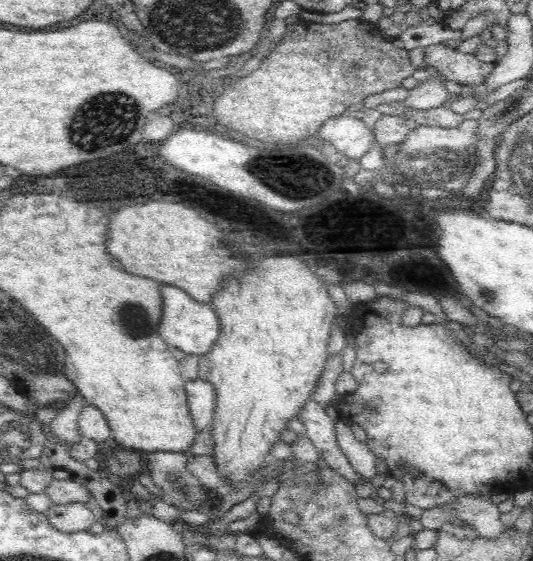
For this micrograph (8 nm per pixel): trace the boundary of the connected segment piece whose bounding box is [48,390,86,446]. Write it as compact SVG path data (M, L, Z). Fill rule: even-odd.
M76 390L70 404L63 410L58 410L55 418L48 424L48 430L55 440L71 446L82 438L78 419L84 406L86 406L85 398Z

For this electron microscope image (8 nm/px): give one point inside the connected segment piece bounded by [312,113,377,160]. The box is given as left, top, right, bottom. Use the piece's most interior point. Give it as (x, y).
(351, 137)

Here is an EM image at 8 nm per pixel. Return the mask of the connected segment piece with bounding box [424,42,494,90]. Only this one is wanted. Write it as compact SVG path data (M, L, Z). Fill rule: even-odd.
M446 42L432 44L424 49L425 62L444 79L464 86L476 86L477 90L494 68L493 63L480 62L476 55L463 53Z

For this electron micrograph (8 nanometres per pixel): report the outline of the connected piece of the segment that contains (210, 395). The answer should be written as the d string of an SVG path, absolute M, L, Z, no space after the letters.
M198 378L185 382L189 409L196 430L211 426L216 408L216 393L213 384Z

